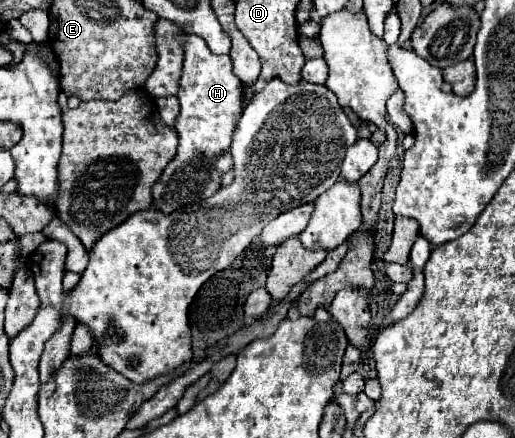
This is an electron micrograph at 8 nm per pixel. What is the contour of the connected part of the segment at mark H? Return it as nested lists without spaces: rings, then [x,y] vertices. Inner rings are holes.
[[[180,34],[184,52],[184,68],[180,76],[180,114],[176,118],[176,132],[180,138],[178,154],[164,168],[162,176],[152,188],[154,208],[170,214],[186,204],[210,198],[220,190],[220,178],[234,168],[230,144],[232,132],[242,114],[244,86],[232,72],[232,58],[210,52],[206,42],[194,34]]]

